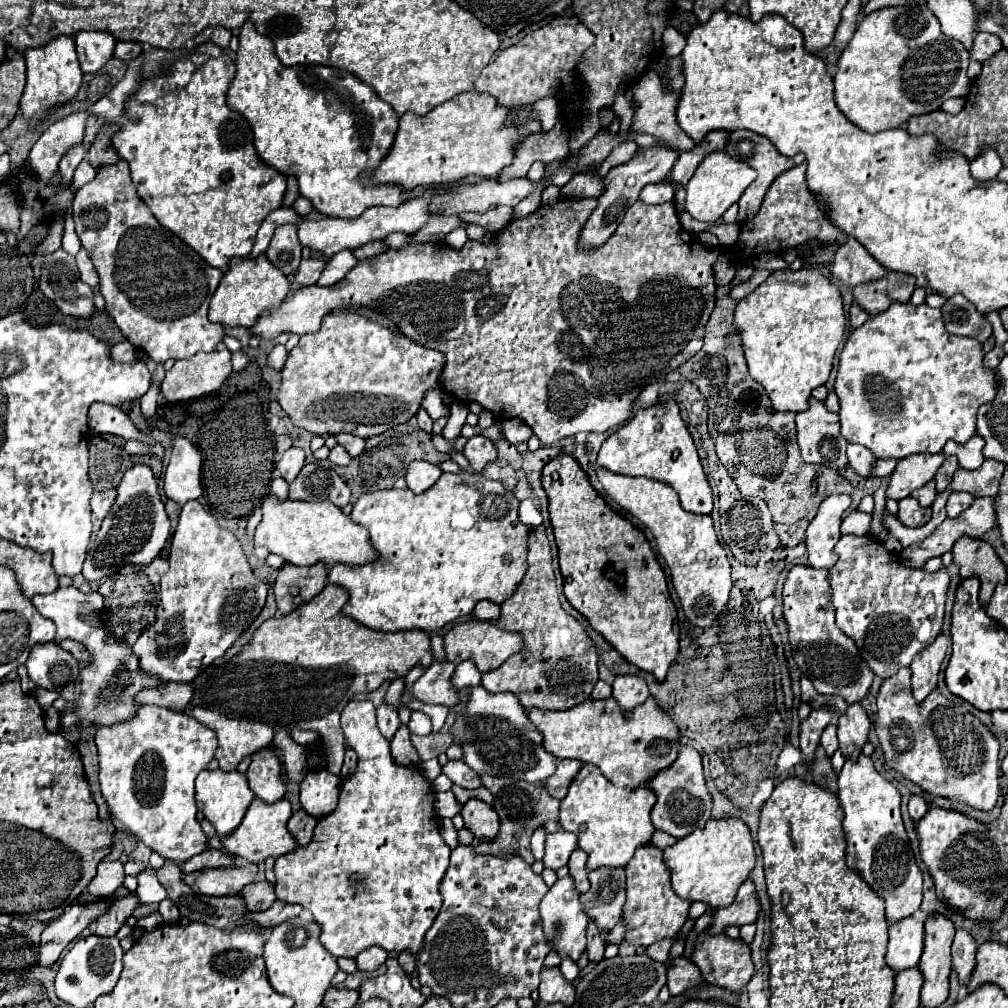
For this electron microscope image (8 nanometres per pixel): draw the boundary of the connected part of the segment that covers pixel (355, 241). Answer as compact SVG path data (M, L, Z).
M429 190L425 192L423 196L417 196L417 198L411 198L407 200L405 204L401 204L399 208L391 208L391 206L371 206L363 212L363 216L359 218L331 218L331 216L325 216L321 220L305 220L303 224L299 224L299 230L297 230L297 236L299 236L299 242L315 252L323 252L325 256L333 256L341 250L355 250L355 248L361 248L363 244L371 242L371 240L379 240L379 238L385 238L387 234L391 232L405 232L405 234L413 234L417 232L427 220L431 218L437 218L437 214L431 214L427 210L427 204L431 202L431 198L437 194L437 190Z

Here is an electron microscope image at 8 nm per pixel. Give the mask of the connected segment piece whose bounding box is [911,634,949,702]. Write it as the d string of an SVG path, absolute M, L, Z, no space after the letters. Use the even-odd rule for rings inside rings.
M939 634L911 662L911 670L913 670L913 696L915 696L917 702L923 702L937 688L937 676L939 676L941 662L945 658L947 646L949 646L949 638Z

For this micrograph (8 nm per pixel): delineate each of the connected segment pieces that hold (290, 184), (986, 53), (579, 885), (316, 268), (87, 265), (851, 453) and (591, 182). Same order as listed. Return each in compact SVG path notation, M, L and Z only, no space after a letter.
M287 176L287 192L283 198L283 206L291 208L293 202L299 198L299 190L297 190L297 180L293 176Z
M979 32L977 34L977 40L973 44L973 52L971 52L971 60L979 60L979 62L985 62L989 60L995 52L998 52L1003 48L1001 40L995 36L995 34L989 34L989 32Z
M577 848L571 854L571 860L569 860L569 874L573 876L573 882L575 882L575 888L577 888L579 894L585 894L589 890L585 860L587 860L587 854L581 848Z
M309 258L309 260L303 260L295 272L295 278L293 278L293 286L295 288L305 288L305 286L311 286L319 280L321 272L325 268L325 262L323 260L315 260L315 258Z
M83 248L79 250L79 254L77 254L75 258L77 258L77 266L79 266L81 280L83 280L87 286L95 288L95 286L99 284L99 276L97 276L97 270L95 270L95 266L93 266L91 258L87 256L87 252L85 252Z
M849 444L847 446L847 456L849 456L849 466L859 474L869 478L873 472L873 466L877 462L875 454L869 448L863 448L859 444Z
M575 174L569 184L561 188L565 198L583 198L583 196L601 196L603 192L603 178L591 174Z

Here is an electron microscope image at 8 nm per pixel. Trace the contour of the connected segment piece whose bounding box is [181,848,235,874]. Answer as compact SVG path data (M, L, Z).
M209 848L207 852L201 852L201 854L193 856L191 860L187 860L181 870L183 870L183 874L189 874L189 872L205 868L205 866L231 866L233 860L235 860L233 856L227 856L227 854L219 852L219 850Z

